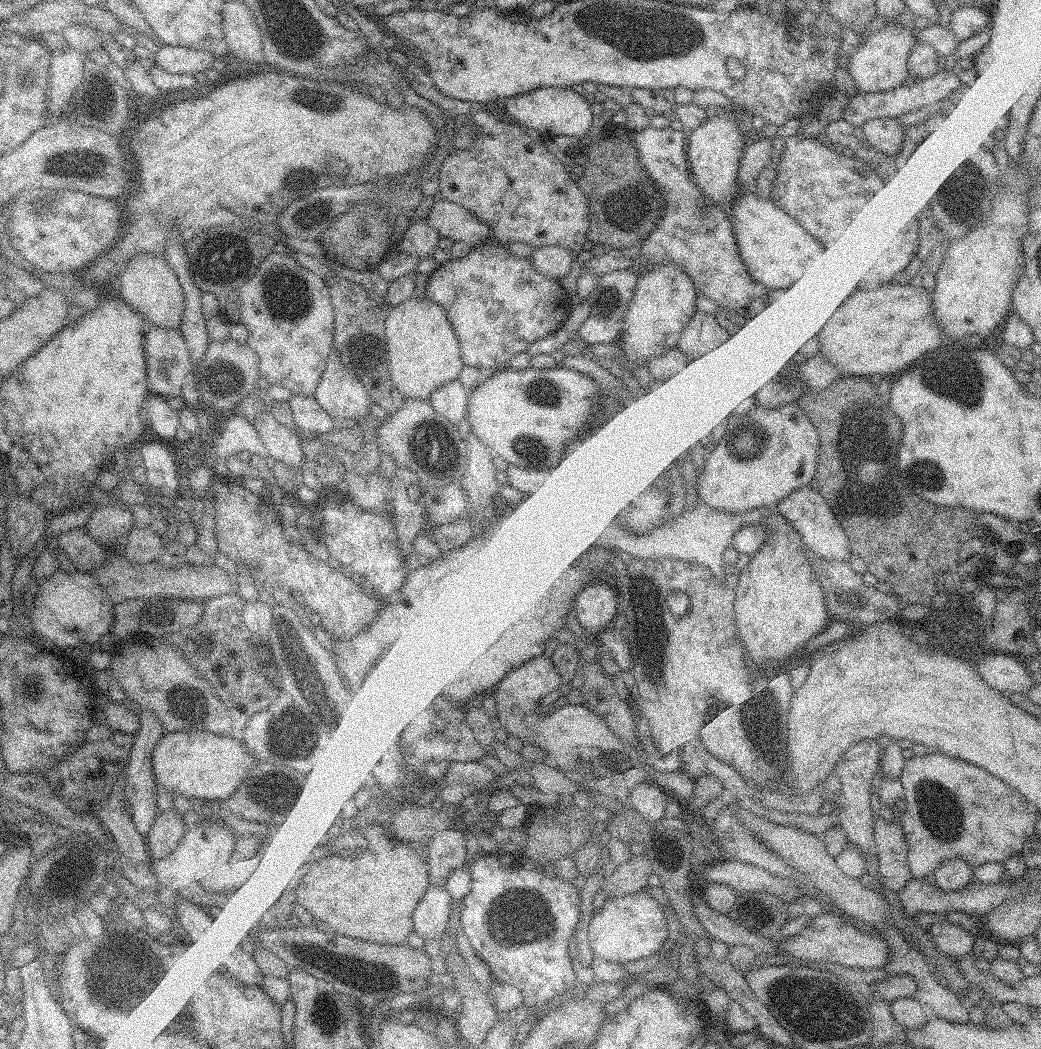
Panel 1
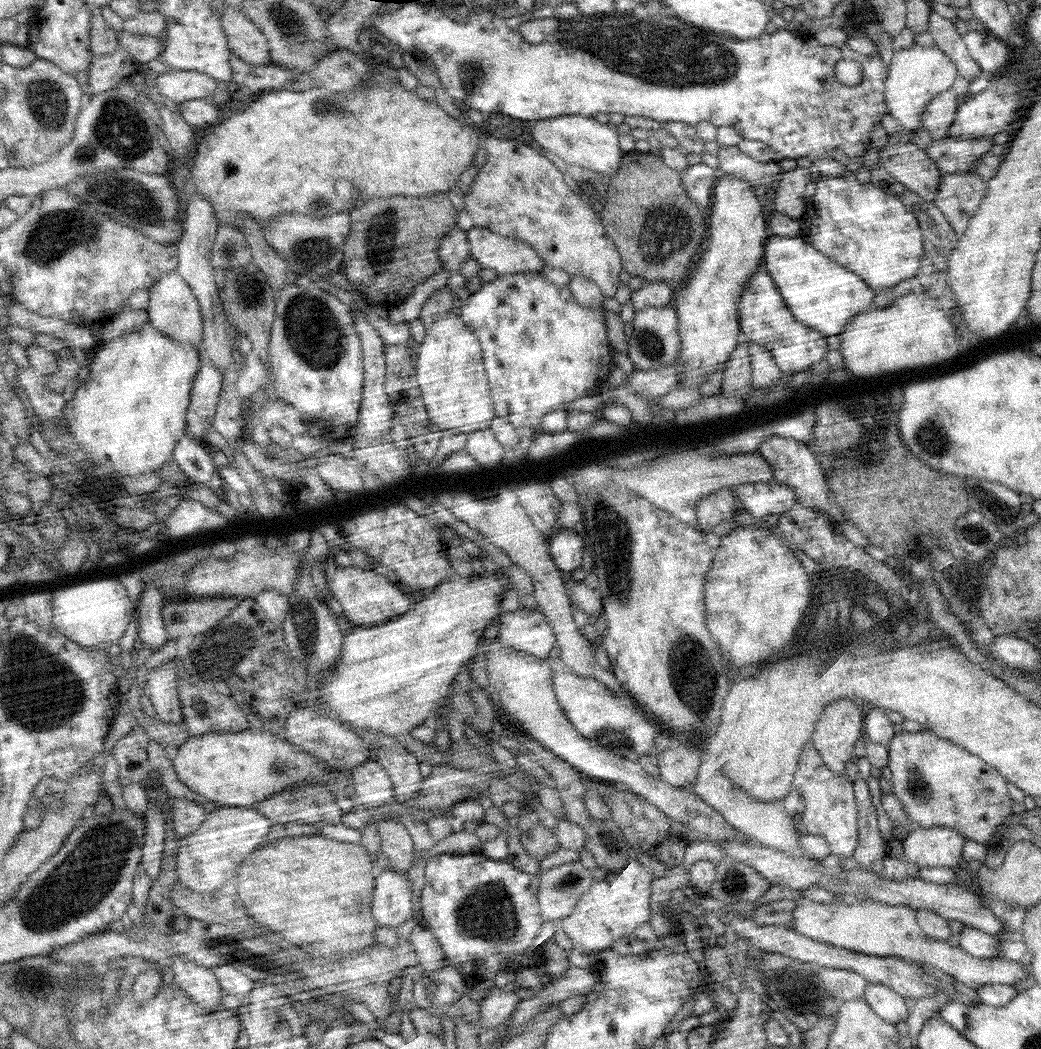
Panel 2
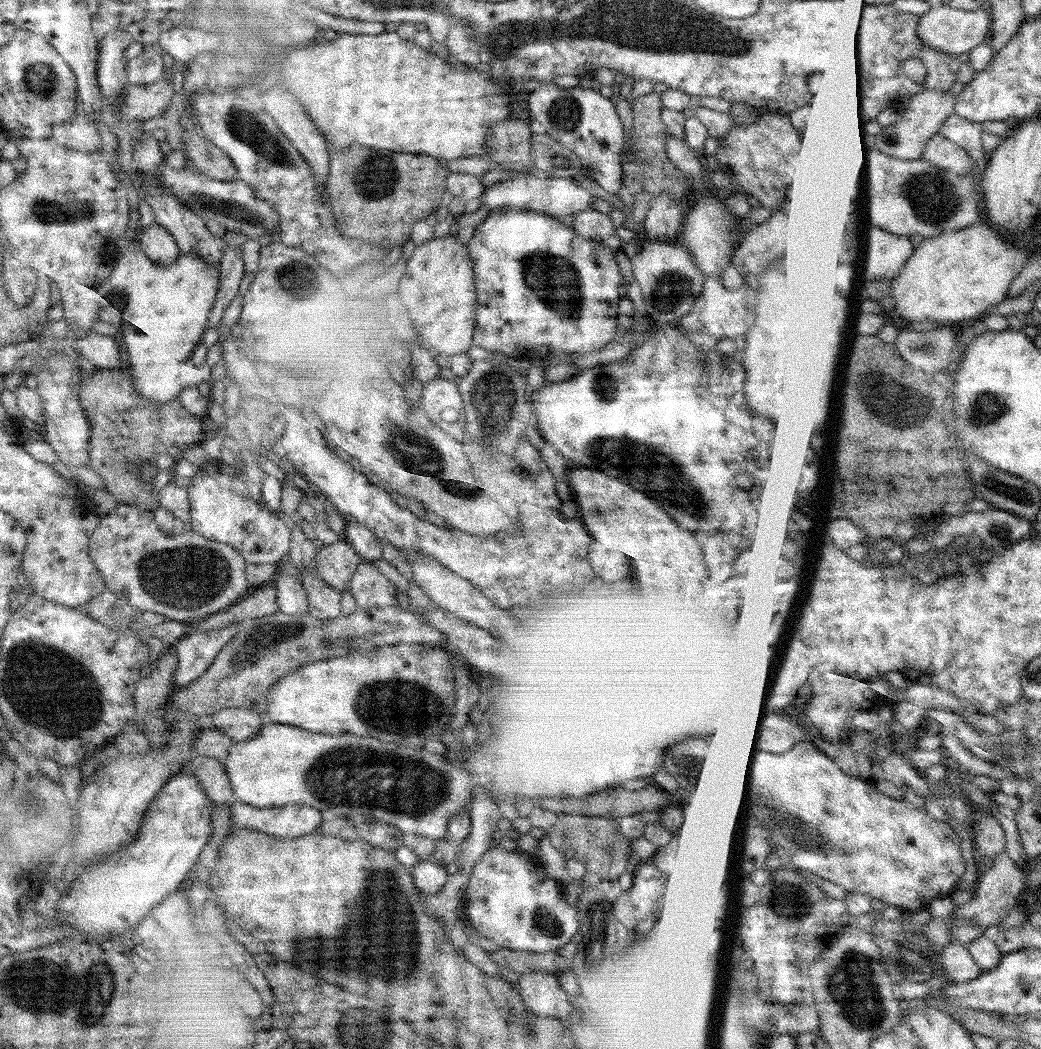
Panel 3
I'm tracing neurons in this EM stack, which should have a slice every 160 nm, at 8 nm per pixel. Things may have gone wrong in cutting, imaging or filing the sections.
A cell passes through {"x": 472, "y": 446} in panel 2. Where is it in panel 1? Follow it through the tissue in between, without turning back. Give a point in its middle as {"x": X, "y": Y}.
{"x": 450, "y": 400}

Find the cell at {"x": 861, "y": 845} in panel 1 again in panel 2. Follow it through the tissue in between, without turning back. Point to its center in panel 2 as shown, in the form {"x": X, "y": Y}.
{"x": 841, "y": 725}

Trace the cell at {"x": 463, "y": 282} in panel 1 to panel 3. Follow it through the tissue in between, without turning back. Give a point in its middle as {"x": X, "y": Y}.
{"x": 545, "y": 290}

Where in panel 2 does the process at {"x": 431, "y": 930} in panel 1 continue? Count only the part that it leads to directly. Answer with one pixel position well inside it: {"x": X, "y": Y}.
{"x": 391, "y": 901}

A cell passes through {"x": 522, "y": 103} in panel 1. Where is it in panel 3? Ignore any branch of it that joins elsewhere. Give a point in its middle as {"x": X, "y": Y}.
{"x": 588, "y": 124}

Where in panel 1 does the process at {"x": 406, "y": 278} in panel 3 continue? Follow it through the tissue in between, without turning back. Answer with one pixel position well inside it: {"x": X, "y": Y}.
{"x": 424, "y": 355}

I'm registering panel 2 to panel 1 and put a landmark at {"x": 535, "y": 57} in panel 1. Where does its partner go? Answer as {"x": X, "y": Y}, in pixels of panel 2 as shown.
{"x": 552, "y": 78}

